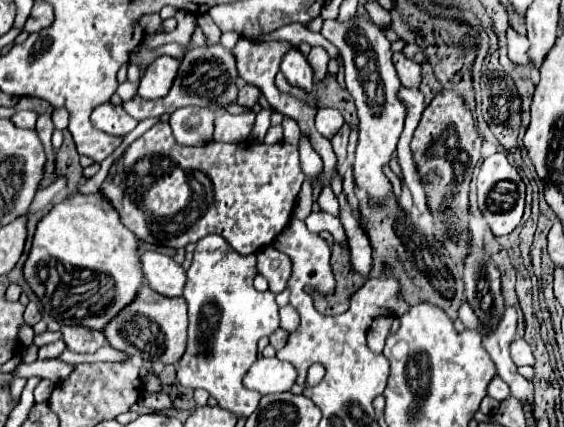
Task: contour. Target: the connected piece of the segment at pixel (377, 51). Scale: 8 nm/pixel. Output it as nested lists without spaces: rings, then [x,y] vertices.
[[[350,18],[348,22],[324,20],[322,36],[330,40],[340,54],[344,56],[346,66],[346,90],[354,98],[360,132],[358,132],[358,146],[354,158],[354,184],[356,188],[364,190],[372,204],[382,204],[386,196],[392,194],[392,184],[384,174],[384,166],[390,164],[392,156],[396,154],[398,138],[404,130],[406,120],[406,104],[398,100],[398,92],[402,88],[396,68],[392,64],[390,42],[386,40],[384,32],[364,18]]]

